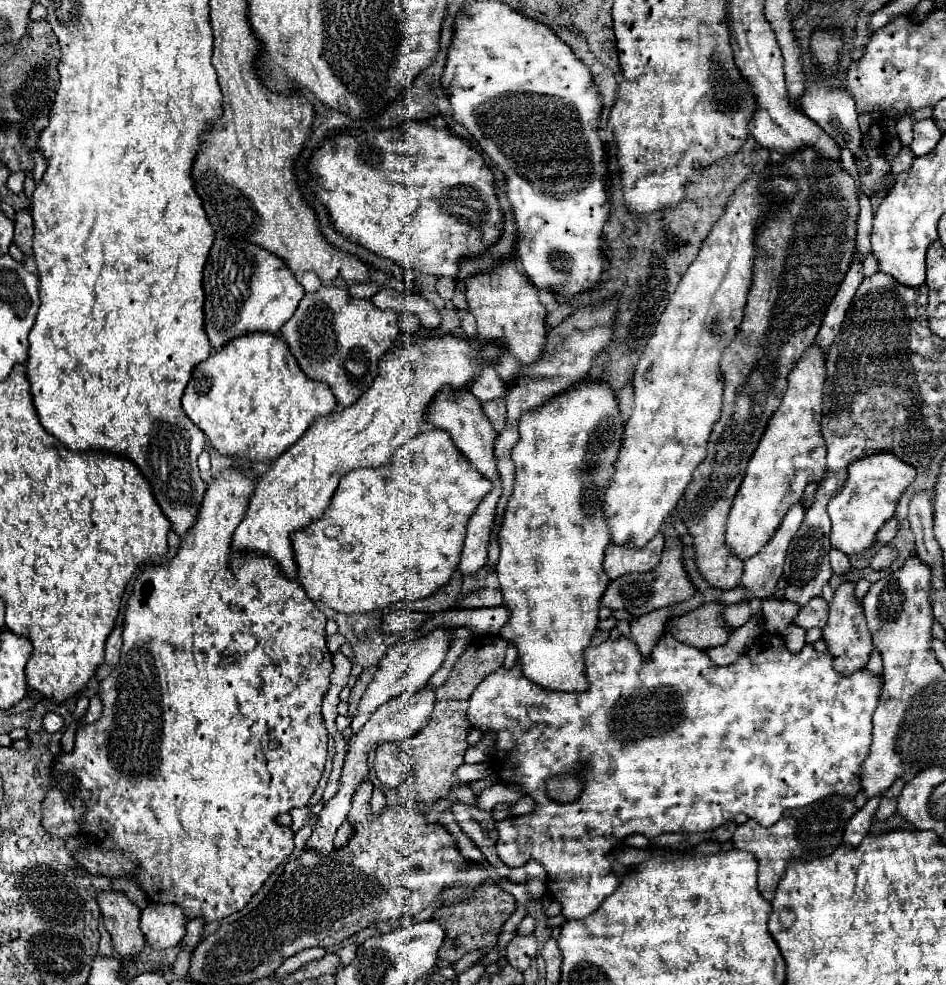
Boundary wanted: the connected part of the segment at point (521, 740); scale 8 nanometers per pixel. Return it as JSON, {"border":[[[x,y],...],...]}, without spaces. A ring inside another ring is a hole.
{"border":[[[672,632],[662,634],[662,638],[654,644],[648,658],[640,654],[640,648],[636,642],[632,642],[626,636],[620,636],[616,640],[606,640],[594,648],[588,646],[584,650],[584,662],[586,662],[588,688],[584,692],[558,692],[558,690],[542,688],[530,682],[528,678],[524,678],[520,660],[516,660],[516,664],[510,670],[502,666],[500,670],[488,674],[476,686],[476,690],[472,692],[468,700],[468,712],[466,712],[470,726],[482,730],[482,734],[494,736],[494,748],[498,752],[498,760],[502,760],[498,762],[496,772],[502,772],[502,780],[506,784],[514,784],[526,790],[526,794],[534,800],[534,810],[530,814],[496,822],[498,856],[510,868],[524,866],[530,860],[540,862],[548,872],[548,892],[556,902],[560,902],[562,906],[560,914],[566,920],[586,918],[602,904],[606,896],[610,896],[616,890],[618,878],[612,876],[612,864],[606,860],[606,854],[612,848],[620,846],[628,834],[644,834],[646,838],[652,840],[668,832],[684,832],[684,834],[706,832],[706,830],[718,828],[724,822],[730,822],[740,812],[748,814],[748,818],[754,818],[758,824],[768,828],[782,816],[786,808],[802,808],[834,792],[852,798],[862,788],[860,770],[872,744],[872,714],[880,702],[882,674],[874,674],[868,668],[860,668],[860,672],[852,672],[852,674],[840,674],[838,670],[832,668],[832,654],[818,652],[814,650],[812,644],[804,644],[800,652],[790,652],[786,648],[784,638],[776,634],[764,634],[762,640],[750,646],[748,652],[744,652],[734,664],[728,664],[728,666],[714,664],[706,650],[680,642],[678,638],[672,636]],[[568,772],[582,782],[582,792],[574,802],[568,802],[568,804],[554,802],[548,796],[546,784],[550,778],[558,774],[568,774]]]}

